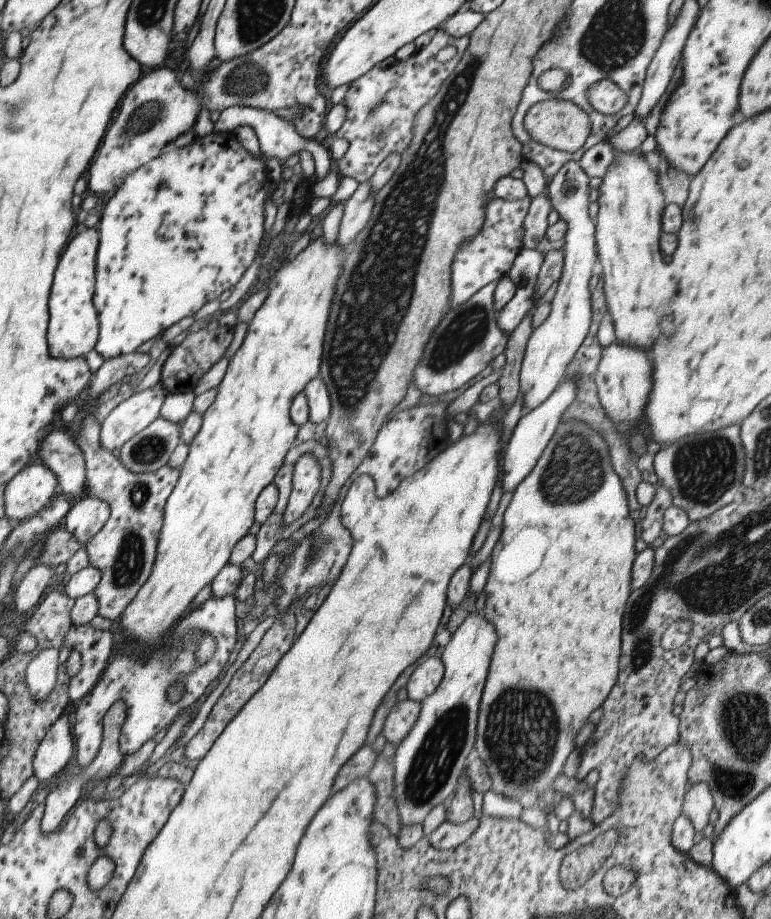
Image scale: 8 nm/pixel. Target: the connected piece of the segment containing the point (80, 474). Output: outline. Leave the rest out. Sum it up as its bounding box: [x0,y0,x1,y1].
[37,430,85,496]

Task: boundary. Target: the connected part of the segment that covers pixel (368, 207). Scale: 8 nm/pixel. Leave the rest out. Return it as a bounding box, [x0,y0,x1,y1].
[337,180,375,250]

